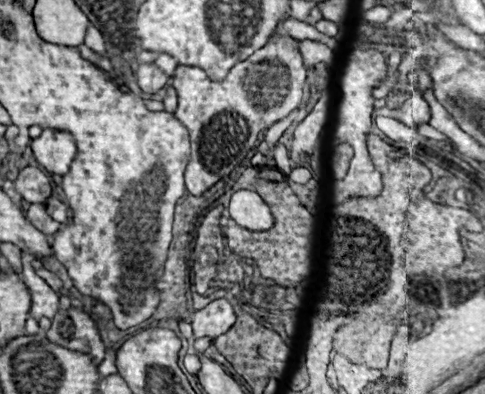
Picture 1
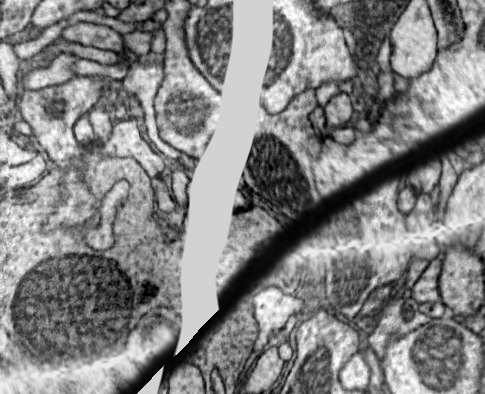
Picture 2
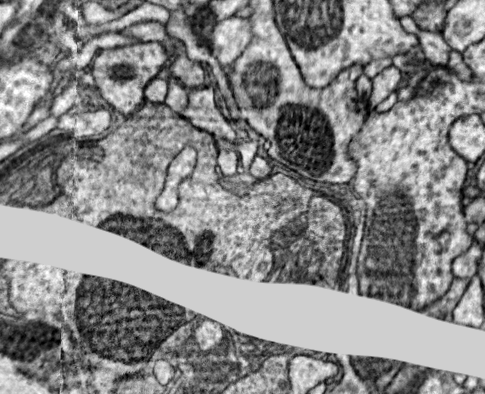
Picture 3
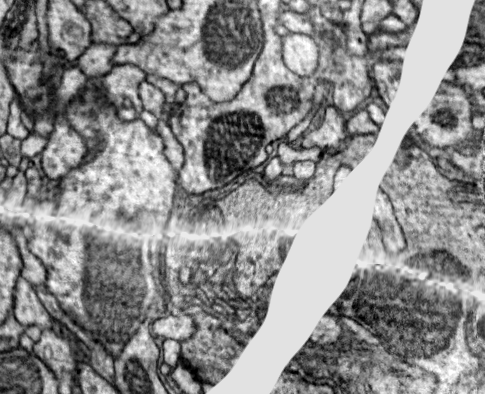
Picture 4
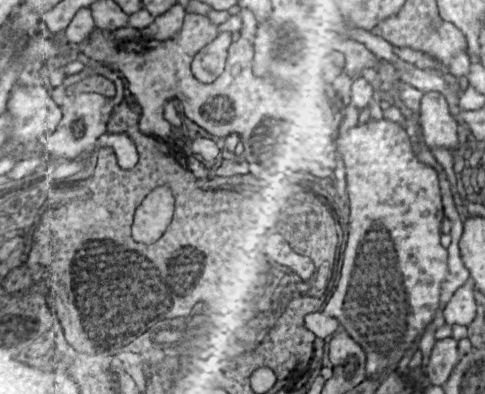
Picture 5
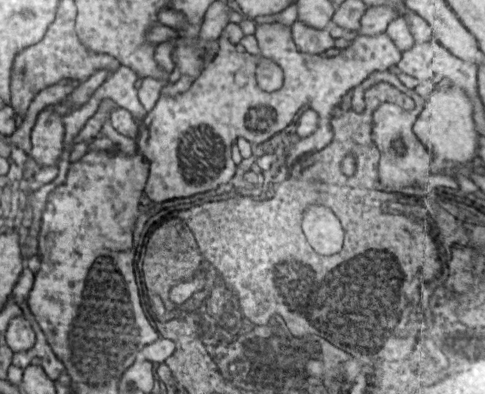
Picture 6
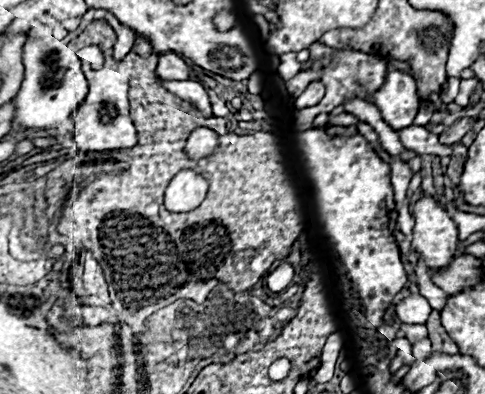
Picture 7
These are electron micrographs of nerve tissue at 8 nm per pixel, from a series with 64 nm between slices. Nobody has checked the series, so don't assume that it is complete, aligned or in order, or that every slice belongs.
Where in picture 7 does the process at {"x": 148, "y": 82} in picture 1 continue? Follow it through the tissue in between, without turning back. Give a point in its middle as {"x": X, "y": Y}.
{"x": 313, "y": 96}

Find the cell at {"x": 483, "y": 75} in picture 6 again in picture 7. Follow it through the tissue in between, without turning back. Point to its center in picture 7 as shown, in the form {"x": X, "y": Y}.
{"x": 7, "y": 53}

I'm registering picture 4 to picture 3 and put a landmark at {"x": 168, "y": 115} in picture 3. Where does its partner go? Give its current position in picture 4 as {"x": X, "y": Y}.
{"x": 369, "y": 137}

